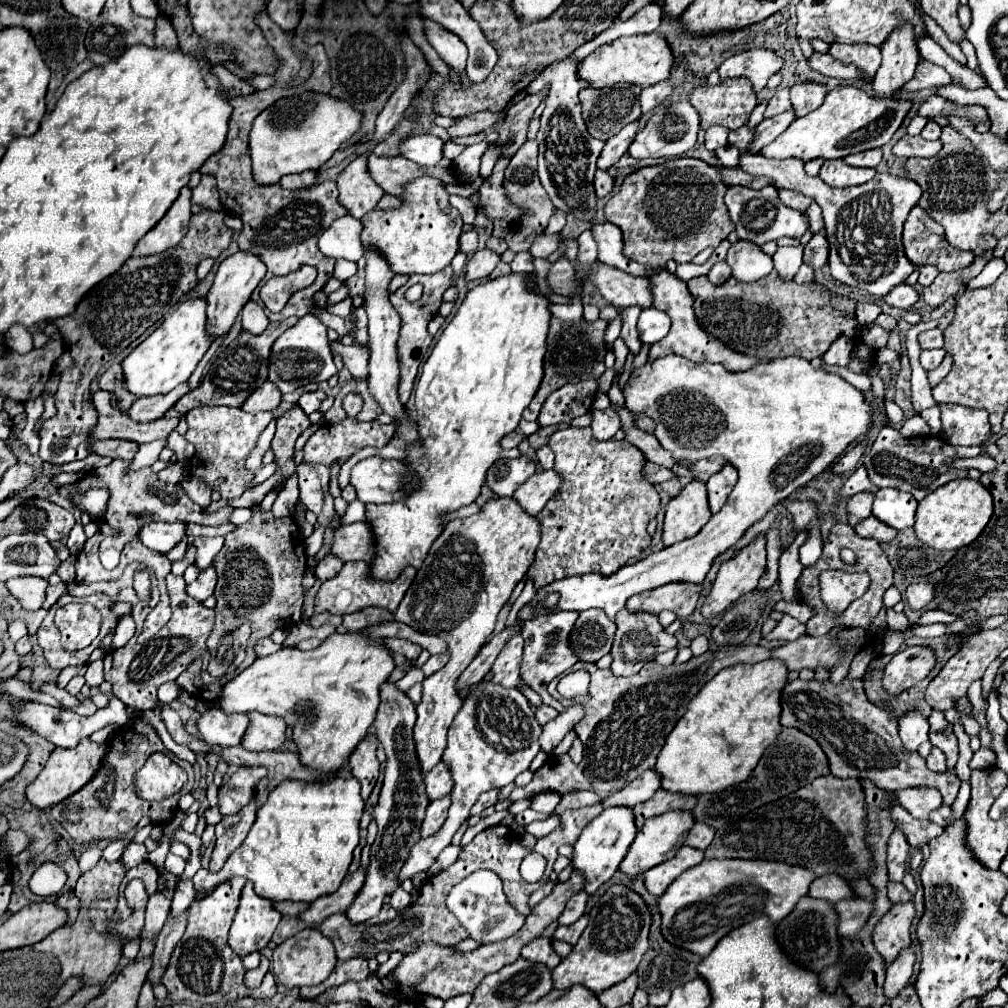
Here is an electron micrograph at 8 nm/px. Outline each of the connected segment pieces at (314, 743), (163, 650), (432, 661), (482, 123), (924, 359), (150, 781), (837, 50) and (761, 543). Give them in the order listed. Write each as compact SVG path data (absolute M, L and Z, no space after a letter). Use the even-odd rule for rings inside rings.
M333 634L319 648L303 652L299 648L281 648L279 652L257 658L249 668L229 680L217 698L217 706L225 714L245 714L245 712L261 712L267 716L283 716L293 728L293 738L297 742L301 762L321 774L333 774L343 768L355 750L355 746L367 736L375 712L379 706L379 686L387 682L391 670L395 668L389 650L383 648L381 640L369 640L361 634ZM309 734L311 744L301 746L301 738Z
M167 574L167 590L169 590L169 596L171 596L171 608L173 608L173 616L171 620L165 624L165 628L161 628L151 640L147 640L145 644L139 644L135 642L135 638L129 640L127 646L119 648L119 650L113 650L111 656L111 684L113 684L113 696L117 696L119 700L123 700L125 706L133 706L137 710L151 710L155 708L155 704L159 702L157 700L157 688L163 684L163 682L169 682L169 680L177 680L177 676L199 656L207 658L209 662L209 654L205 650L205 640L213 628L213 622L215 622L215 612L211 608L205 608L203 604L199 604L197 600L191 600L191 596L187 596L185 592L185 580L183 576L175 576L175 574Z
M443 652L443 654L431 656L431 658L425 662L425 666L421 668L421 670L423 670L423 674L425 674L425 676L431 676L431 674L439 672L439 670L449 662L449 658L451 658L451 654L449 654L449 652Z
M475 112L471 116L463 116L457 120L457 124L453 124L451 128L447 128L449 136L471 136L471 134L479 134L483 130L487 130L489 126L501 122L505 118L505 114L493 114L493 112Z
M941 348L941 350L923 350L921 352L921 366L929 372L929 370L933 370L933 368L937 368L941 362L943 362L943 358L945 358L945 350Z
M165 754L149 756L145 766L135 772L135 792L143 800L165 800L177 794L185 782L187 772Z
M831 44L829 54L835 60L859 64L859 68L863 68L863 72L871 76L871 80L881 64L881 50L871 44Z
M765 538L751 542L733 560L721 566L709 596L701 606L705 618L715 618L729 604L757 588L759 578L765 572Z

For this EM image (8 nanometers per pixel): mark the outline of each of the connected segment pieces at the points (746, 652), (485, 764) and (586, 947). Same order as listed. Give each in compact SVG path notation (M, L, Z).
M735 646L725 652L705 652L703 656L693 656L687 664L673 664L673 666L659 666L657 662L649 660L639 674L631 678L617 678L613 672L599 670L591 662L577 662L573 670L585 668L591 674L591 684L589 684L589 698L577 696L573 700L585 704L587 716L575 726L579 740L583 742L583 760L575 764L569 754L559 754L559 756L549 756L547 762L533 774L533 780L523 788L525 794L531 798L539 792L557 792L557 794L567 794L573 790L591 790L599 794L601 798L617 792L619 788L627 786L635 778L639 778L647 768L655 766L655 760L659 756L659 748L663 748L669 732L673 726L679 722L679 718L685 714L687 704L691 698L715 676L721 672L721 668L729 668L735 664L757 664L761 660L767 660L771 650L763 646Z
M479 682L479 688L471 690L463 698L463 706L449 728L449 742L443 752L443 762L453 778L449 818L435 836L427 838L425 842L417 842L411 848L405 866L399 870L399 884L417 872L425 872L435 862L439 852L451 844L451 838L461 822L469 818L469 810L479 794L511 784L517 774L529 768L531 760L539 754L539 734L541 726L535 720L527 698L517 688Z
M611 886L589 912L589 924L579 942L573 946L571 954L551 970L553 988L565 990L581 984L593 994L601 994L603 990L623 982L629 974L635 972L639 960L643 958L643 952L647 952L649 948L649 926L651 912L645 906L643 898L627 886Z

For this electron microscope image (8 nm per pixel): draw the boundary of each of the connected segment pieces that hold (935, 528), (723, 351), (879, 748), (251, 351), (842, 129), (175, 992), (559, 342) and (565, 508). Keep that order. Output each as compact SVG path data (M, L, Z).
M971 478L955 480L927 494L919 502L917 516L915 516L917 518L915 534L921 542L925 542L935 550L957 550L971 544L979 536L979 532L983 532L991 514L993 514L991 494L977 480Z
M663 270L663 272L655 274L655 276L651 276L649 280L651 280L653 292L655 292L655 304L653 306L657 310L663 310L671 318L671 330L669 330L669 334L661 342L649 346L649 362L657 360L661 356L667 356L667 354L679 354L679 356L683 356L683 358L687 358L691 362L715 362L715 364L723 364L729 372L745 372L745 370L751 370L753 366L757 366L761 362L769 362L769 360L761 360L761 358L751 358L751 356L739 354L739 352L731 350L729 346L725 346L715 336L707 334L699 326L699 322L697 322L697 316L693 312L693 296L687 290L687 284L681 282L675 274L669 274L667 270Z
M795 678L787 682L781 690L781 726L793 726L807 736L815 738L819 746L823 748L831 774L837 778L857 778L857 780L871 780L877 788L895 792L901 788L913 788L919 784L931 784L933 788L939 788L943 796L943 804L951 806L953 800L957 798L959 792L959 778L955 774L935 774L927 770L925 760L919 756L919 752L909 752L897 734L897 714L893 710L881 708L873 702L869 702L865 690L863 690L863 680L851 680L845 678L841 684L833 684L831 680L819 682L819 680L801 680Z
M287 320L281 324L269 324L265 332L261 334L249 334L249 332L241 332L225 350L223 354L219 354L215 358L215 362L211 364L207 376L201 380L199 388L195 388L193 392L185 394L175 408L179 412L189 412L195 406L235 406L239 408L251 394L255 388L259 388L265 380L267 380L267 366L269 366L269 354L271 354L271 346L273 342L279 338L281 332L285 332L287 328L291 328L297 320Z
M839 86L827 94L823 106L803 118L797 118L781 136L777 136L771 144L763 146L759 154L775 160L799 158L803 162L809 162L813 158L833 160L863 150L881 148L897 132L909 108L911 102L903 102L899 98L875 100L857 86Z
M231 878L225 884L219 884L205 900L195 902L191 906L191 922L175 946L169 966L161 978L161 984L169 992L169 1000L173 1002L201 1002L201 1004L231 1004L241 998L255 998L255 1000L269 1000L275 996L277 986L273 974L268 972L259 988L259 992L249 992L243 984L245 968L241 958L229 948L227 932L231 928L231 920L237 912L239 894L245 884L245 878Z
M551 316L549 322L549 334L547 334L547 354L545 354L545 364L543 364L543 380L541 386L535 394L535 398L531 400L531 404L525 408L523 418L525 420L537 420L539 410L543 406L543 402L547 400L547 396L555 390L559 390L565 384L575 384L581 380L591 380L591 378L601 378L601 374L605 372L605 364L603 358L607 354L607 344L603 340L605 330L607 330L607 320L595 320L595 322L587 322L587 320L575 320L575 322L563 322L555 316Z
M563 428L563 430L557 430L557 432L553 432L551 436L549 436L549 442L547 442L547 446L553 450L553 454L555 454L555 464L553 464L553 468L555 468L555 472L561 476L561 488L557 490L557 494L547 502L547 506L539 512L539 516L537 516L537 520L539 520L539 524L541 524L541 542L539 542L539 546L537 546L537 552L535 552L535 562L531 564L531 568L529 568L529 572L527 572L527 576L535 582L535 590L539 590L539 588L543 588L543 586L547 586L547 584L551 584L553 580L559 580L559 578L565 578L565 576L577 576L577 574L587 574L587 572L599 572L599 574L611 574L611 572L617 572L621 566L625 566L629 560L635 560L635 558L639 558L641 554L643 554L643 550L651 544L651 536L647 534L647 522L651 520L651 518L655 518L657 516L657 512L659 512L659 492L657 492L657 488L653 486L653 484L649 484L643 476L641 476L641 468L643 468L643 464L645 464L645 456L633 446L633 444L629 444L627 440L609 440L609 442L599 442L599 440L595 440L593 438L593 434L591 434L591 428Z

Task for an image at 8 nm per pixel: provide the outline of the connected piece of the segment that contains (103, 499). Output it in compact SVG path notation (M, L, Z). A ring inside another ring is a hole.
M69 484L69 498L75 508L89 514L93 522L101 522L105 518L105 508L109 500L109 490L103 488L91 488L87 492L81 492L77 486Z

